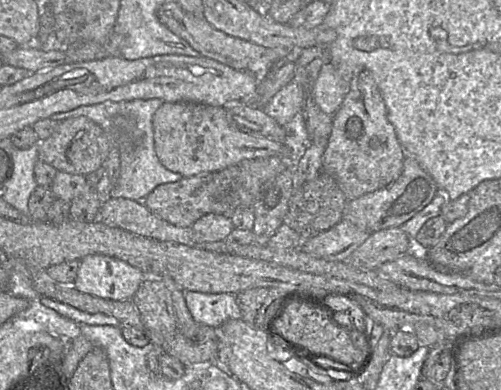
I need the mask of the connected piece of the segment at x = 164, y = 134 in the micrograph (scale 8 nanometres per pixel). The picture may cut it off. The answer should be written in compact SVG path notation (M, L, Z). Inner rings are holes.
M164 102L152 118L155 153L161 164L182 177L215 172L243 160L285 157L281 142L233 128L224 107L194 102Z

